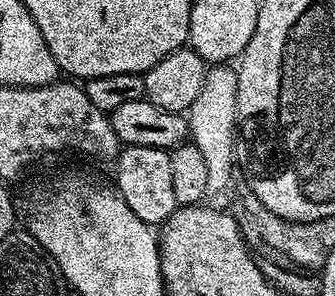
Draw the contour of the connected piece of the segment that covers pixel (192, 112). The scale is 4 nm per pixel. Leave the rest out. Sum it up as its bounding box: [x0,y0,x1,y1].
[187,65,238,193]

